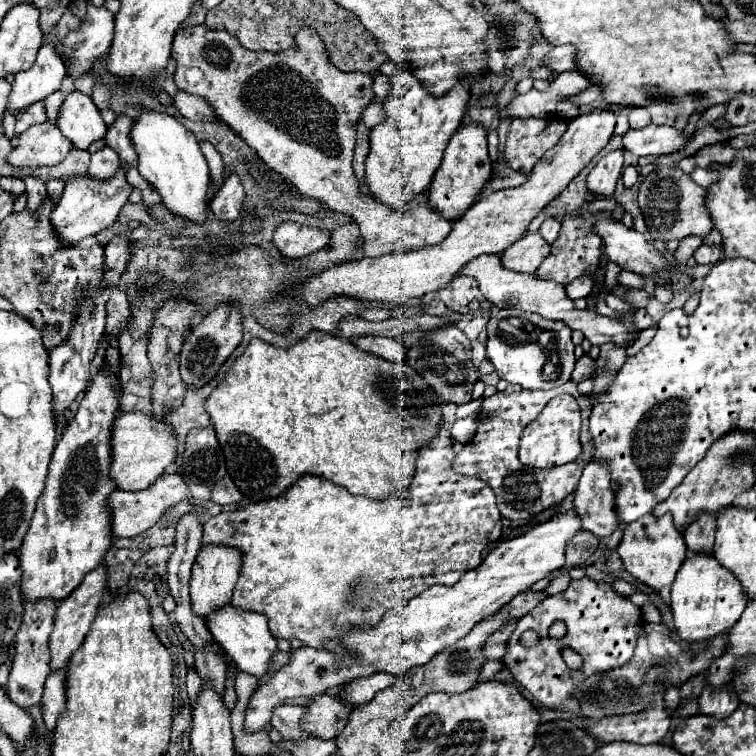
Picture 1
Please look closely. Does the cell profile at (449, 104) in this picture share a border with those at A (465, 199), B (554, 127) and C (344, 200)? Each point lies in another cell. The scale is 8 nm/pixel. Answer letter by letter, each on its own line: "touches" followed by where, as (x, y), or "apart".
A: touches (442, 156)
B: apart
C: touches (383, 204)

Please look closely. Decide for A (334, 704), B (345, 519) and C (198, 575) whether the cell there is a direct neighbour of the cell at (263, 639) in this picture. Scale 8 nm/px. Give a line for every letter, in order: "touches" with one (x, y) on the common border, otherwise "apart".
A: apart
B: touches (257, 613)
C: touches (217, 610)

